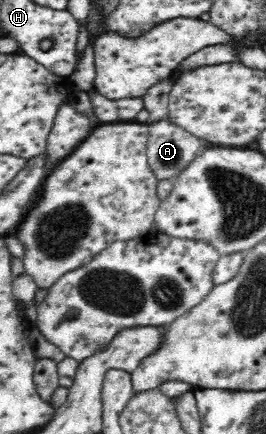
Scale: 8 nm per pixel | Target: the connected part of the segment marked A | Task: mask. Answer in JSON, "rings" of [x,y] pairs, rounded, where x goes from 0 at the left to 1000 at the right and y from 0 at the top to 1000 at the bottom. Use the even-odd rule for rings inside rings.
{"rings":[[[628,272],[556,283],[553,376],[594,415],[654,410],[752,341],[752,318]]]}

